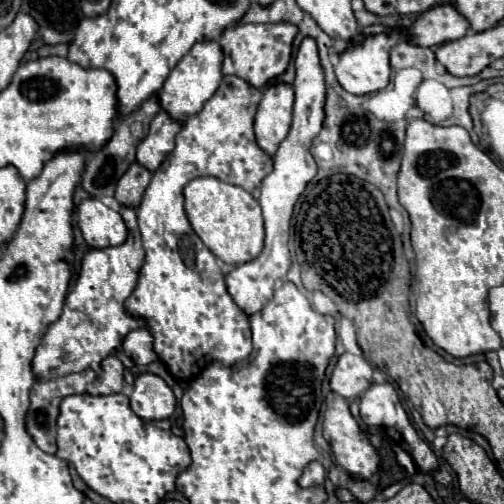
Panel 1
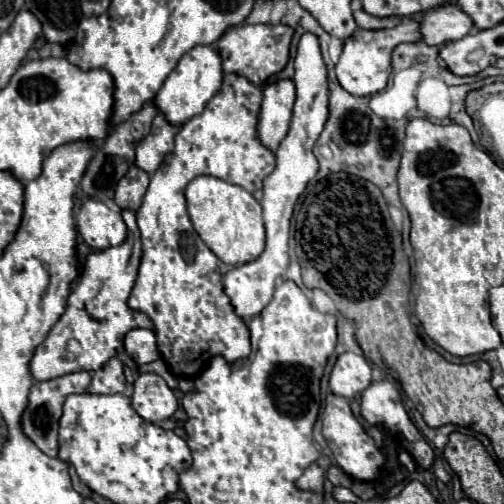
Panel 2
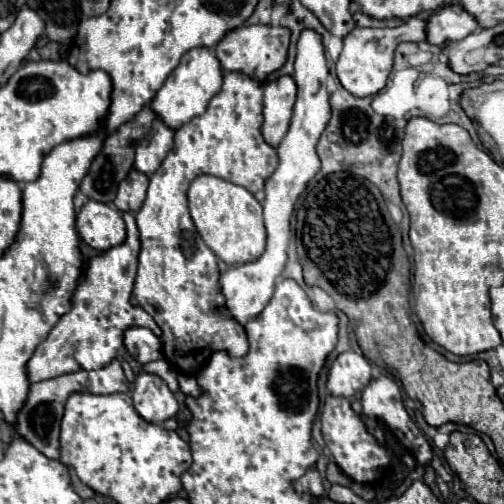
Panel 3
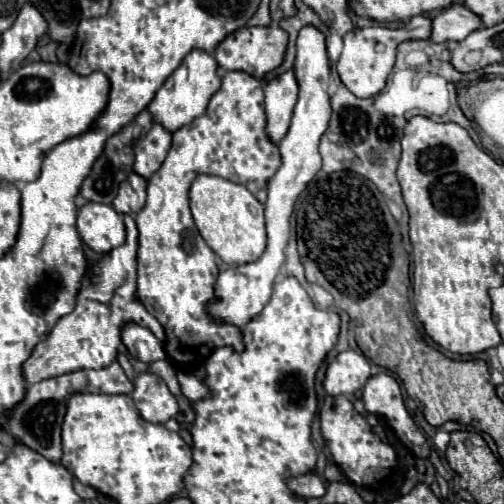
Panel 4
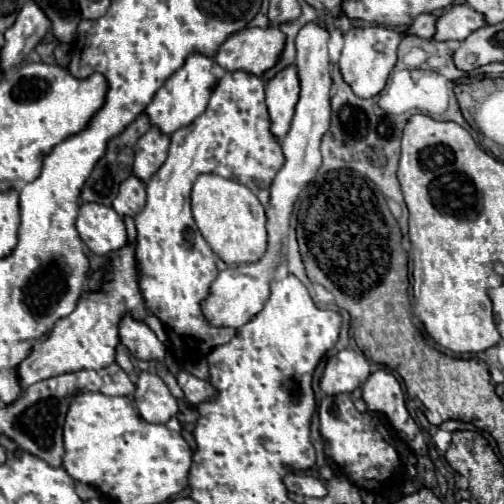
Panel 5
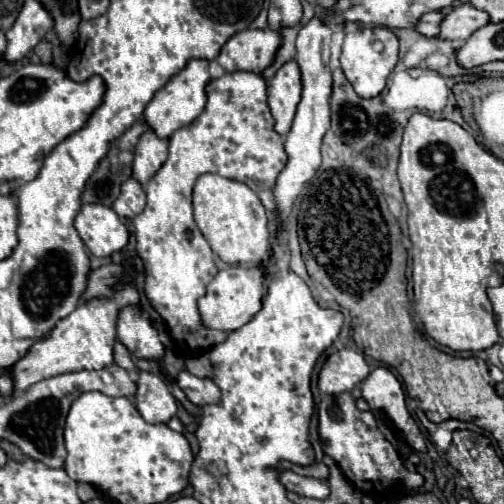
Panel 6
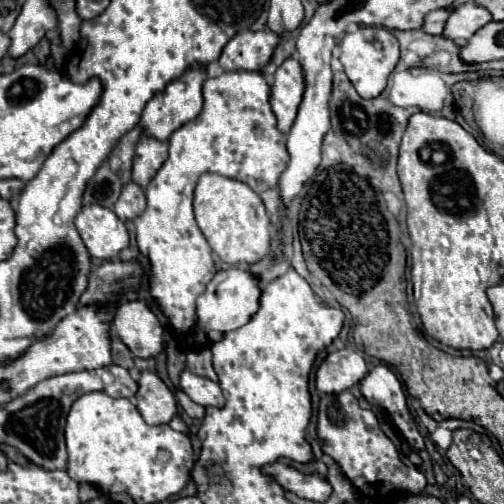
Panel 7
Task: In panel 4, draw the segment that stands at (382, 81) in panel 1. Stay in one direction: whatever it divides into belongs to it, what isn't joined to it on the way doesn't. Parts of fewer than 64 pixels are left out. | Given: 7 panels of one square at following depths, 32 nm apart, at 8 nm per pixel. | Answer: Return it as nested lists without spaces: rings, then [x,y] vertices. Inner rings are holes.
[[[414,16],[402,28],[354,28],[344,36],[344,50],[336,64],[342,84],[358,98],[372,98],[384,86],[386,78],[392,72],[396,60],[396,48],[404,40],[428,40],[430,36],[430,18]]]

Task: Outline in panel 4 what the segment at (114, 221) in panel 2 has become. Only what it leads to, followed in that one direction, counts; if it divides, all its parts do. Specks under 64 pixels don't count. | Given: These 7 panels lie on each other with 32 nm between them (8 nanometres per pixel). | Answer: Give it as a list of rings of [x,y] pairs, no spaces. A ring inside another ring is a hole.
[[[86,202],[78,210],[76,222],[80,238],[100,254],[110,252],[116,246],[122,246],[126,240],[126,228],[122,214],[116,212],[112,206]]]

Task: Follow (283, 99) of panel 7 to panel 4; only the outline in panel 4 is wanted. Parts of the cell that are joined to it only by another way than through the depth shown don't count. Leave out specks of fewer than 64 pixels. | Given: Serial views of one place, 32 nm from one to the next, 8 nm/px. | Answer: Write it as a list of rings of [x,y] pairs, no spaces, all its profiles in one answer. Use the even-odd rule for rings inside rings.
[[[284,72],[278,78],[270,80],[264,86],[264,96],[266,96],[264,112],[266,112],[268,140],[278,144],[288,132],[288,124],[292,120],[292,108],[298,96],[298,84],[294,72]]]

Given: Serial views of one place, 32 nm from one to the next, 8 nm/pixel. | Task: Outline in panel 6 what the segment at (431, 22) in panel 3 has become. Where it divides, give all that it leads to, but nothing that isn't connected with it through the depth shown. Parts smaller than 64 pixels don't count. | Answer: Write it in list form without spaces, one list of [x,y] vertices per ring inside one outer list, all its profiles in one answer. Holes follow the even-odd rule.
[[[472,4],[454,6],[442,20],[438,38],[440,40],[466,40],[478,28],[488,24],[488,14],[476,10]]]

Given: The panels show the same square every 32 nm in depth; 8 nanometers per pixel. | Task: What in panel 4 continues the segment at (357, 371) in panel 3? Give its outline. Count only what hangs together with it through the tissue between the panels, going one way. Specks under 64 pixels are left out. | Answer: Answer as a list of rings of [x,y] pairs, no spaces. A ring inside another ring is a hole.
[[[346,350],[340,352],[326,370],[324,390],[330,396],[352,396],[356,390],[364,388],[370,378],[370,362],[364,354]]]

